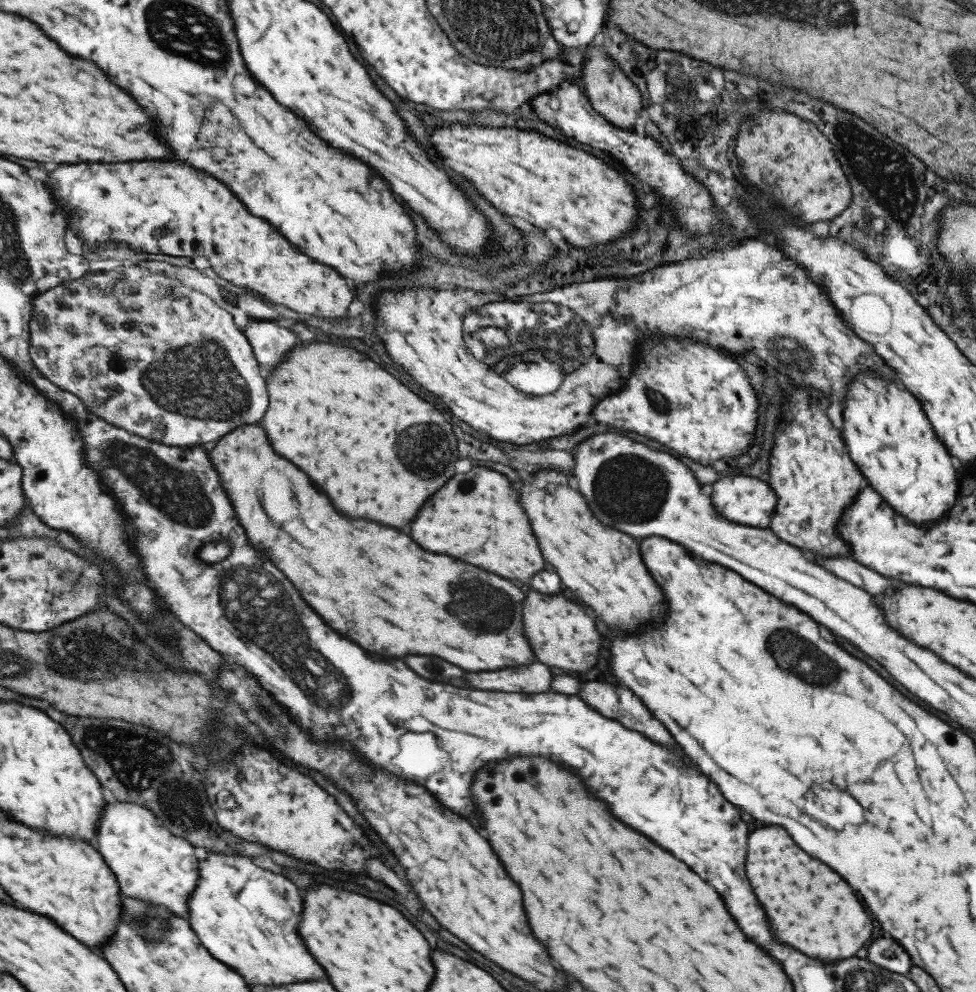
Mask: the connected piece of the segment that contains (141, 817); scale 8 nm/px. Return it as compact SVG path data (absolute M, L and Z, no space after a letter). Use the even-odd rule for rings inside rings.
M116 801L114 805L106 804L104 819L100 824L103 828L99 828L99 852L103 852L107 864L111 864L113 872L119 876L118 881L123 894L152 904L162 904L177 916L189 918L190 898L198 890L200 879L200 861L195 854L195 845L180 836L175 836L168 828L159 824L158 817L146 806Z

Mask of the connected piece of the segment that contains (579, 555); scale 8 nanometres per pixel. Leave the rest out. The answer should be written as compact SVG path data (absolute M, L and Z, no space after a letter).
M540 469L533 474L533 484L519 486L519 502L535 532L545 564L555 568L561 584L591 608L607 628L633 634L639 626L663 620L667 602L641 562L639 541L603 526L591 513L583 495L567 485L563 472Z

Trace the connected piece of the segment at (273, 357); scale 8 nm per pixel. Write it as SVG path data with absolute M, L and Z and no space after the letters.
M249 319L244 332L250 340L255 356L262 365L263 371L277 370L285 360L285 352L291 352L297 344L297 336L289 328L281 328L273 322Z

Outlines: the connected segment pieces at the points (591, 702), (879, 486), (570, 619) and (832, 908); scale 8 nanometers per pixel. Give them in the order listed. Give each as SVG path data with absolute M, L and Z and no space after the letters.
M583 681L578 686L577 696L601 716L621 722L625 728L631 728L635 732L641 732L645 738L649 738L653 742L659 742L663 748L671 748L673 746L674 739L669 736L669 732L655 718L651 718L649 710L643 708L643 704L640 703L639 698L635 694L631 694L629 690L617 688L613 684L601 681Z
M863 372L859 373L859 375L847 385L846 395L844 396L842 404L842 431L844 445L846 446L848 457L855 462L855 466L863 475L864 485L871 487L897 513L897 515L903 517L903 519L906 519L908 522L911 522L915 526L930 524L930 522L934 522L934 520L943 519L943 515L945 515L948 510L951 510L951 507L955 504L959 489L957 474L955 474L955 468L951 466L950 454L947 452L947 449L943 446L940 439L935 436L928 418L920 407L919 401L911 392L907 392L895 381L885 380L882 377L883 376L877 377L877 375L873 375L873 373Z
M529 590L523 600L523 630L535 658L547 666L586 672L599 660L601 636L595 630L593 618L561 596L545 596Z
M757 828L747 838L745 874L763 906L771 934L802 954L821 960L853 956L871 936L871 920L853 890L831 868L807 856L783 828Z

